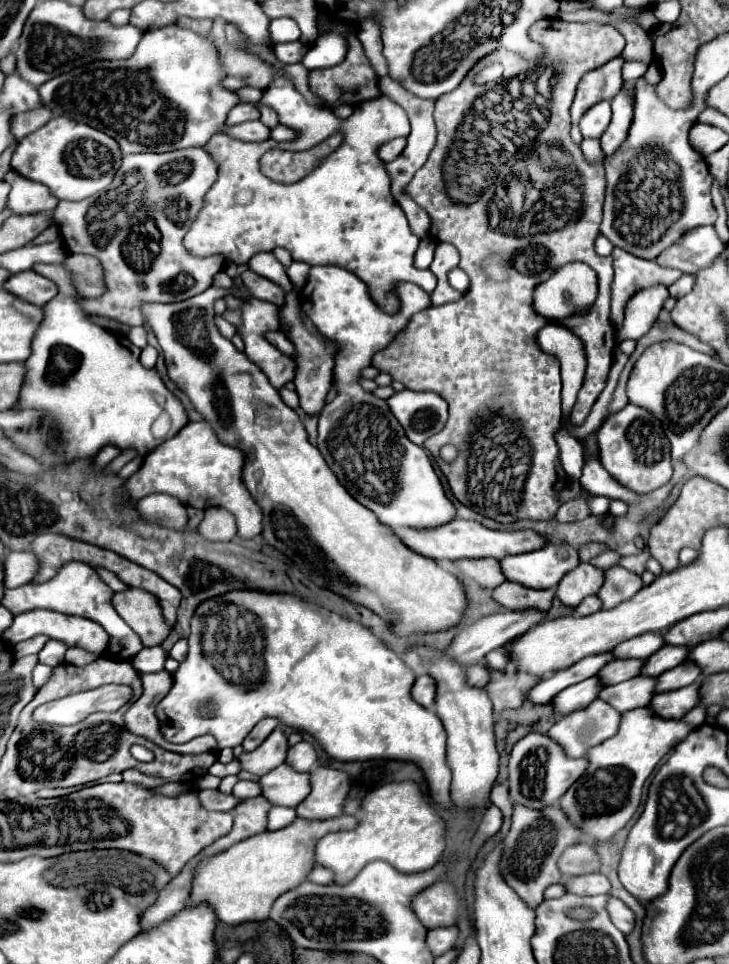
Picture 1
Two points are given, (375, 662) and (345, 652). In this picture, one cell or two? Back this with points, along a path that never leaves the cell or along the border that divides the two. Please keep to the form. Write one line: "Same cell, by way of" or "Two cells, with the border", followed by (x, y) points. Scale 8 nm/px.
Same cell, by way of (376, 661)

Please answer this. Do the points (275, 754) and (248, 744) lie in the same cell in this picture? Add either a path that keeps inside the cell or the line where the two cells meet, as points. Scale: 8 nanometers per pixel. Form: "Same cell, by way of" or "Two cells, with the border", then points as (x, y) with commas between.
Two cells, with the border (245, 752), (254, 751), (281, 725)

